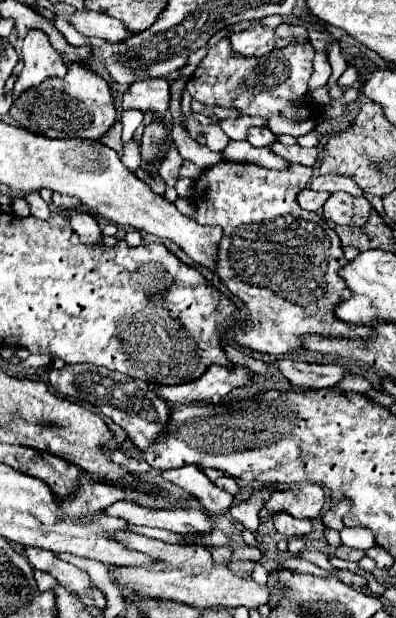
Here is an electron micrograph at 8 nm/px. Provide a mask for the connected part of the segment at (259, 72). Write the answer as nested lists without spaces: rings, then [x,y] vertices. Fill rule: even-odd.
[[[221,39],[217,45],[213,45],[207,53],[207,57],[201,61],[193,77],[187,81],[187,91],[195,101],[203,101],[205,105],[217,105],[217,107],[231,107],[239,109],[245,115],[251,117],[263,117],[267,122],[267,127],[276,135],[291,135],[300,137],[312,131],[317,124],[325,122],[330,118],[321,114],[316,119],[307,119],[305,121],[298,117],[298,109],[303,106],[303,97],[309,93],[309,77],[311,77],[311,63],[313,63],[315,49],[309,41],[305,43],[293,43],[283,49],[275,49],[273,53],[267,53],[263,57],[235,57],[231,55],[231,47],[227,39]]]

